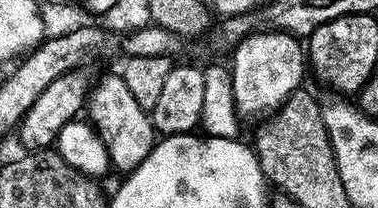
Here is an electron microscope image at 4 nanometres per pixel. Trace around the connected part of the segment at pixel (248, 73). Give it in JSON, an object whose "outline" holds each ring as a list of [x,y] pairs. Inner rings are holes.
{"outline":[[[274,29],[262,34],[246,36],[233,50],[230,56],[229,70],[235,110],[240,116],[274,113],[283,106],[283,102],[300,90],[305,71],[305,51],[299,48],[300,40],[285,31]]]}

